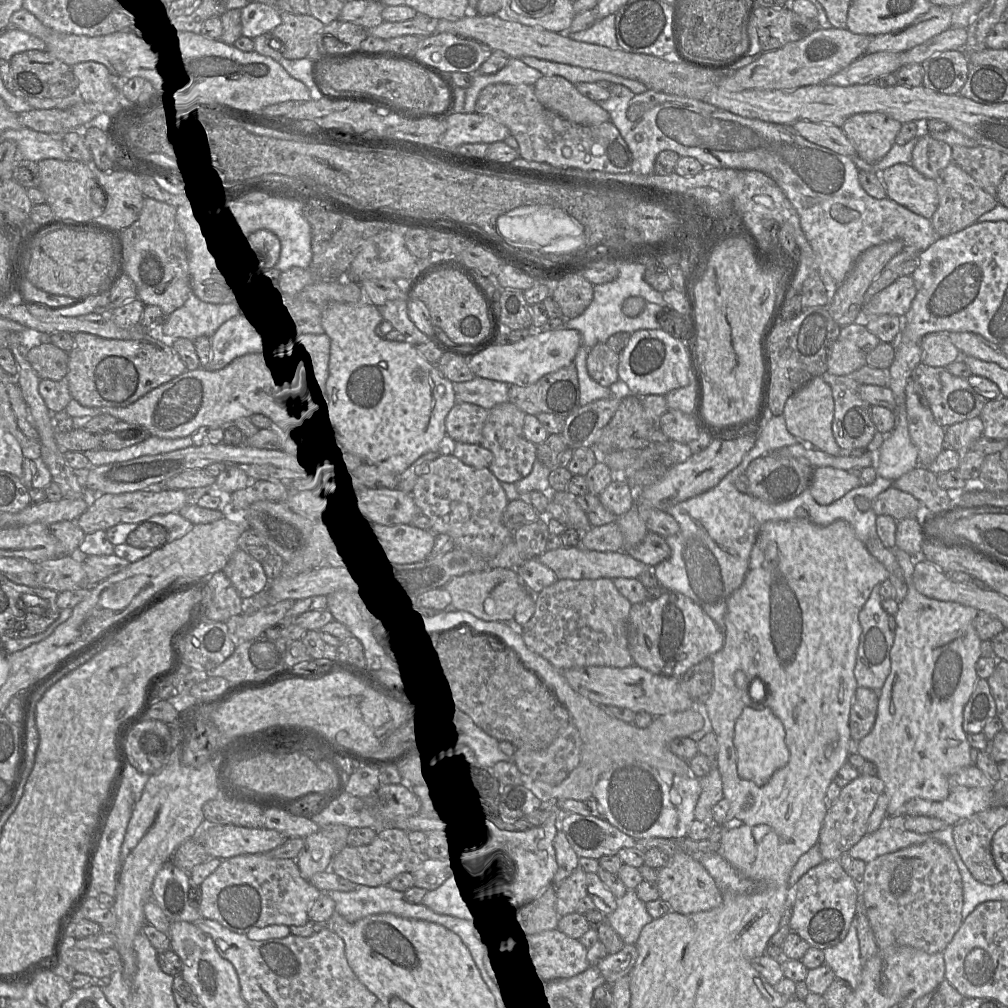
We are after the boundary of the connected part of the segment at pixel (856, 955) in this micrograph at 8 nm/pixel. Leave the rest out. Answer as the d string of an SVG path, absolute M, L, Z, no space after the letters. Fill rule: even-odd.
M856 915L846 937L835 946L823 950L827 964L838 979L845 980L855 990L861 981L863 963L860 957Z

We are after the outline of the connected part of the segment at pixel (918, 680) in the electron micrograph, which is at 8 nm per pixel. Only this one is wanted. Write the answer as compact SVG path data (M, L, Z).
M907 584L908 592L904 600L899 603L899 608L895 614L896 630L894 632L894 642L890 650L891 671L880 691L878 713L875 724L871 732L859 740L857 751L866 761L874 763L878 770L878 777L885 784L885 793L888 796L889 803L887 808L888 816L904 816L904 805L914 798L921 798L929 801L942 801L950 793L949 776L957 770L974 764L971 760L971 746L967 741L967 734L963 730L963 709L970 698L974 686L978 679L975 665L981 655L981 639L975 629L975 618L979 611L973 607L966 606L952 601L941 601L926 597L919 593L913 584Z

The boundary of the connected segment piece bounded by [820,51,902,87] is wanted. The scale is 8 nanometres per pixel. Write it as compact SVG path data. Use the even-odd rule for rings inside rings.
M888 51L865 53L848 67L820 84L843 87L856 84L870 84L876 78L893 74L901 67L901 54Z

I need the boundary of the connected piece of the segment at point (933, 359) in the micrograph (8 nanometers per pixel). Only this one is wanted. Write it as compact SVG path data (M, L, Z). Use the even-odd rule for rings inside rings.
M934 332L921 341L921 361L931 367L944 367L961 360L961 351L949 338L950 332Z

